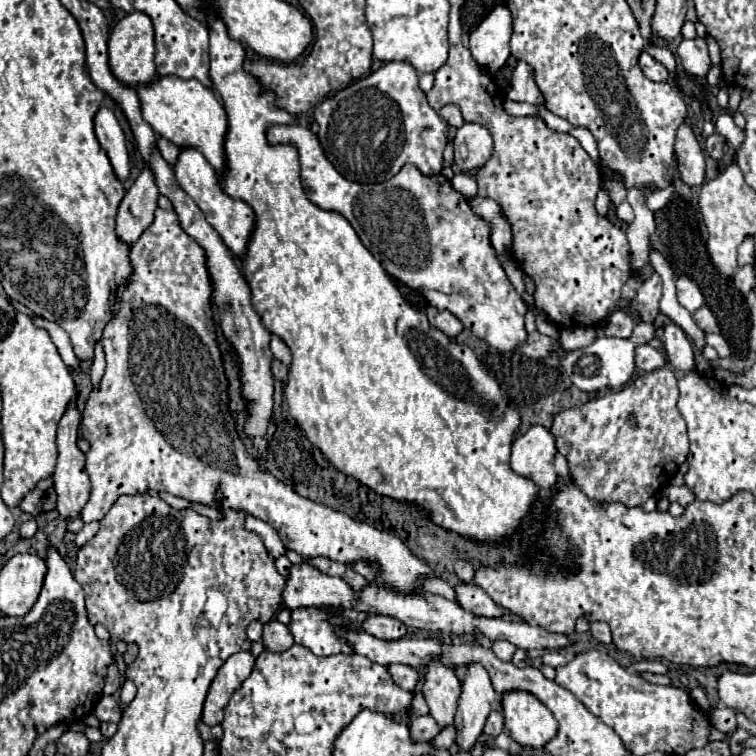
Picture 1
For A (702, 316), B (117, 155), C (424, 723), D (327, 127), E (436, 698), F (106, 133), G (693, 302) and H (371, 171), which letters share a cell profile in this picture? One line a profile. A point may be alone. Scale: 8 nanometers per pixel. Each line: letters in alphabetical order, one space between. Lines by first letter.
A
B F
C
D H
E
G

